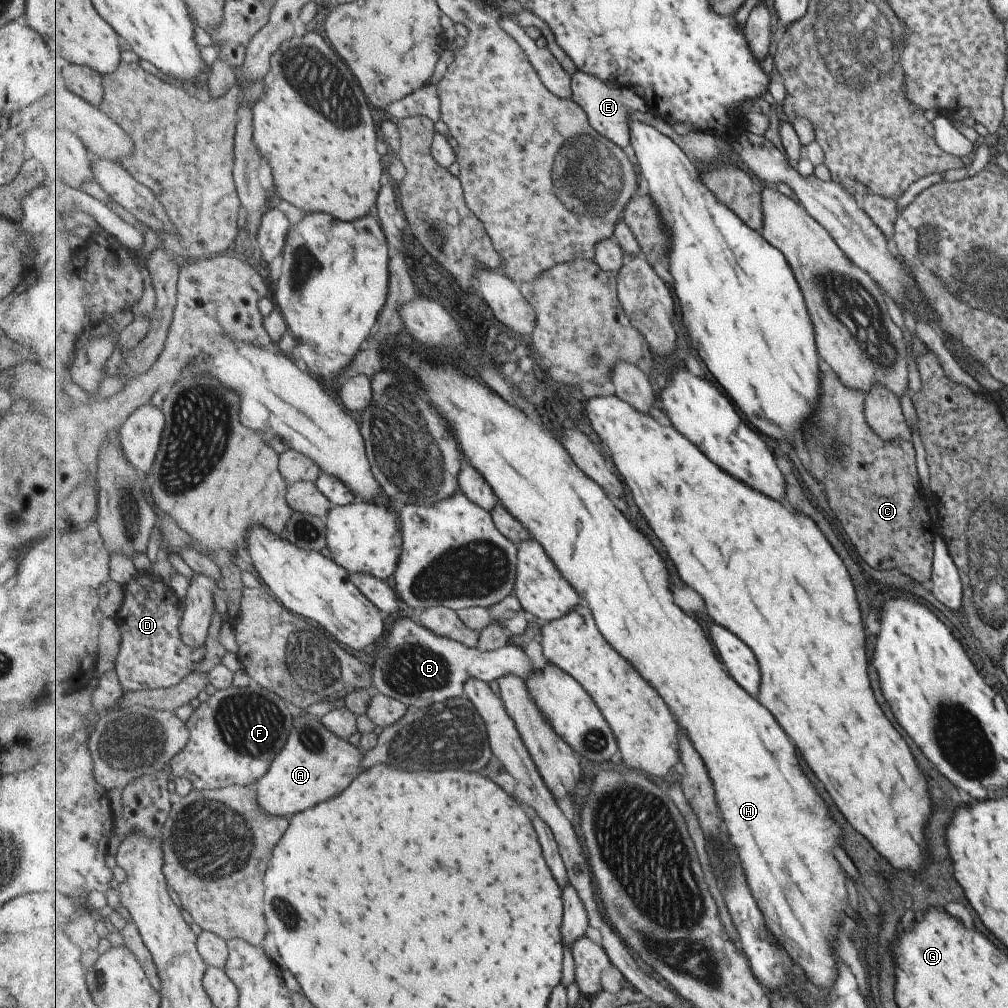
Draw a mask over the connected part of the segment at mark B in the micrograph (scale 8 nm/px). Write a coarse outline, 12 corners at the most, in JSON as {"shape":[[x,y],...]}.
{"shape":[[390,620],[374,647],[379,693],[420,709],[483,682],[533,676],[510,642],[481,652]]}

